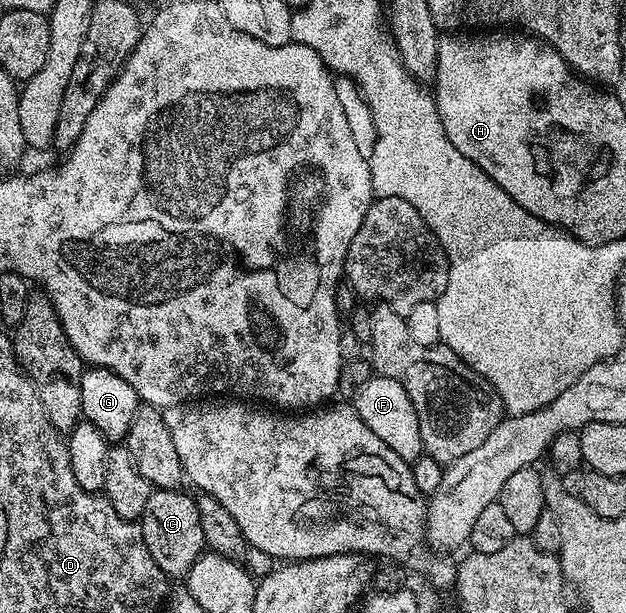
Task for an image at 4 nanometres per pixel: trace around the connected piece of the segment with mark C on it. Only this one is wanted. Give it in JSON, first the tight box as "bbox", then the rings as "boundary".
{"bbox":[140,489,207,576],"boundary":[[[151,489],[148,508],[144,508],[140,519],[144,544],[148,544],[152,560],[156,560],[156,564],[160,564],[160,568],[168,576],[185,576],[198,555],[207,549],[206,537],[200,528],[197,501],[182,493],[181,489]]]}

